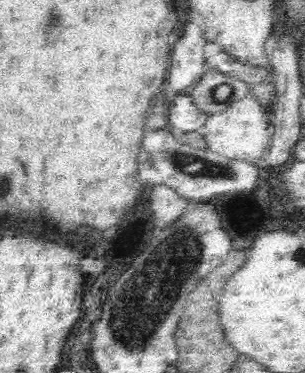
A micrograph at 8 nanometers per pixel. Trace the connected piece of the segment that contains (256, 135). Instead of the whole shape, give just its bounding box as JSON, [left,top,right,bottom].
[200,93,271,162]

